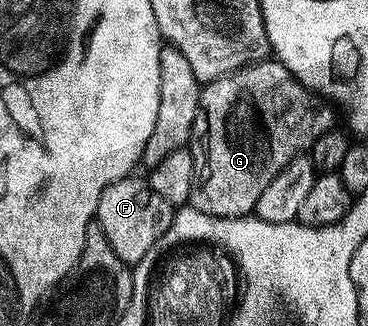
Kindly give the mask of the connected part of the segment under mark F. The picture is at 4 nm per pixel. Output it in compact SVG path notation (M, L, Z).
M131 175L122 177L119 181L114 181L106 186L98 200L96 223L104 231L104 235L112 243L112 249L120 255L120 259L124 259L124 263L128 266L137 267L150 252L155 252L160 235L164 235L168 231L175 212L175 206L170 205L168 199L164 199L163 196L156 195L156 191L152 191L149 180L142 178L141 181L138 175Z

